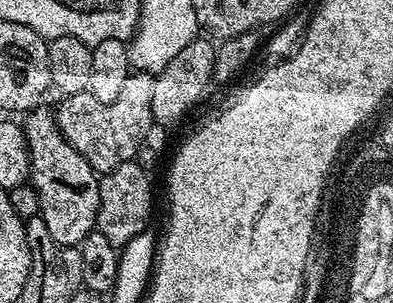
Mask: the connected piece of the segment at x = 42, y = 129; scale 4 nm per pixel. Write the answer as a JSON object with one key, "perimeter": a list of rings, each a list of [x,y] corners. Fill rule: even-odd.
{"perimeter":[[[43,109],[30,111],[26,115],[27,122],[22,123],[31,161],[29,185],[39,197],[38,217],[45,220],[49,236],[53,236],[53,240],[62,246],[78,247],[79,242],[96,229],[100,175],[87,163],[85,156],[81,156],[81,152],[77,152],[77,148],[73,148],[65,136],[61,136],[54,113],[50,109]]]}

